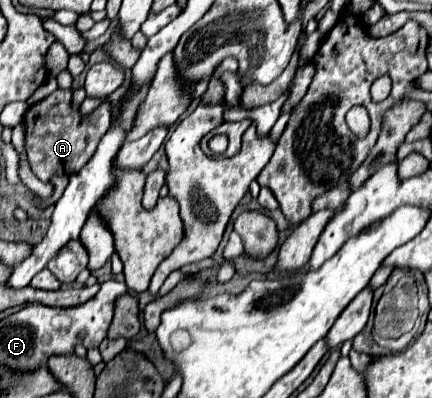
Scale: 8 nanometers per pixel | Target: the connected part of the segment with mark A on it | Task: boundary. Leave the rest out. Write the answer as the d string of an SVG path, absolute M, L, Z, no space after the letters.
M54 90L48 98L28 108L24 116L24 148L32 166L32 172L42 182L50 182L52 176L80 172L98 148L100 138L110 124L110 104L100 104L88 118L82 118L78 108L70 106L70 90Z

